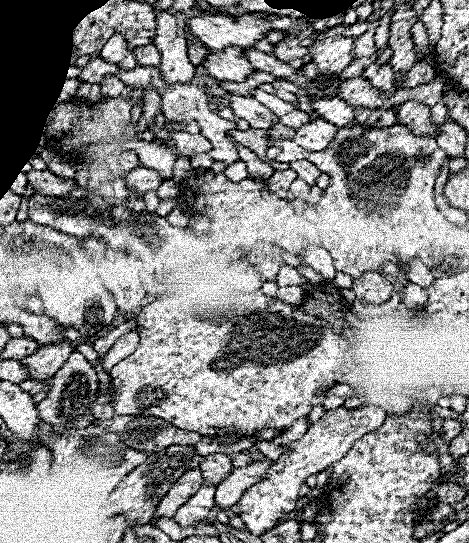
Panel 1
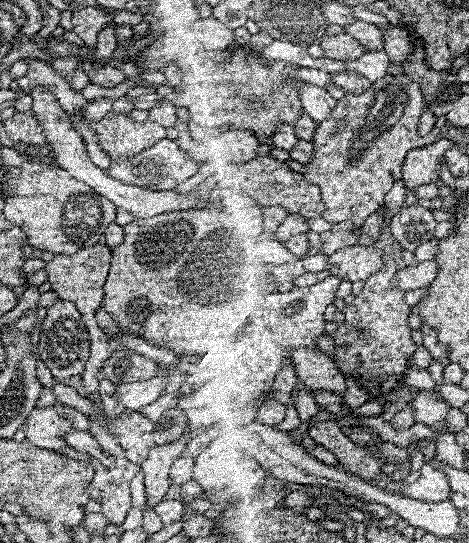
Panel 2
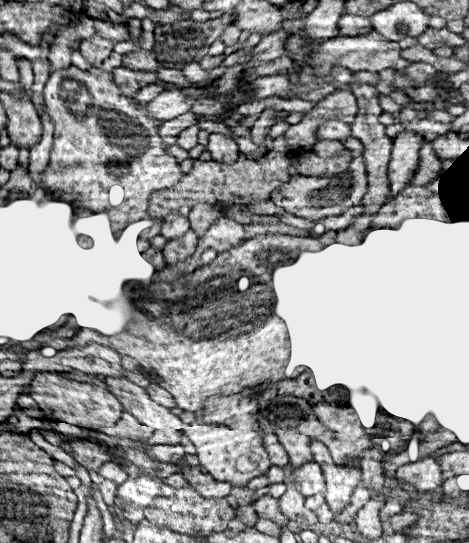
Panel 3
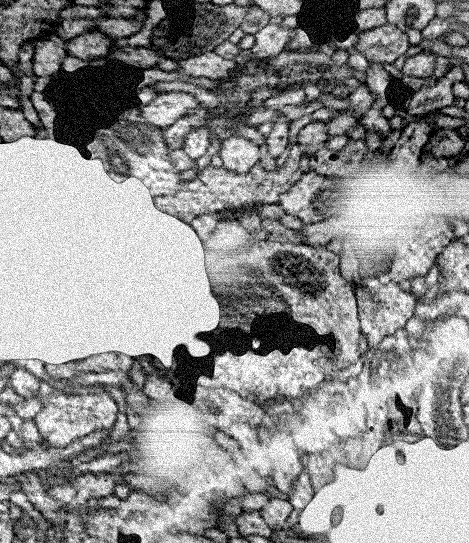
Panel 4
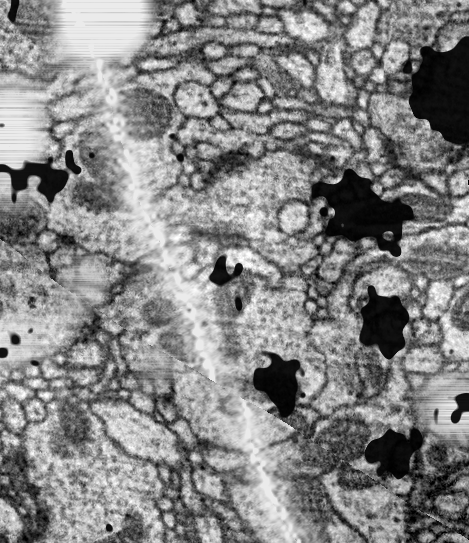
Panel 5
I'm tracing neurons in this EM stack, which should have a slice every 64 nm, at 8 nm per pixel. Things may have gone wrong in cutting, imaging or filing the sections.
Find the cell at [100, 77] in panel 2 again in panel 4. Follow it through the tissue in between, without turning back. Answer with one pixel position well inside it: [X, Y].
[361, 100]

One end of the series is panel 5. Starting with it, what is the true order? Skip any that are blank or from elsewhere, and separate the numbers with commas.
5, 1, 3, 4, 2

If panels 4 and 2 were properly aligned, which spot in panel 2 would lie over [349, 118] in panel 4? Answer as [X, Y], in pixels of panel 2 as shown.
[125, 94]

